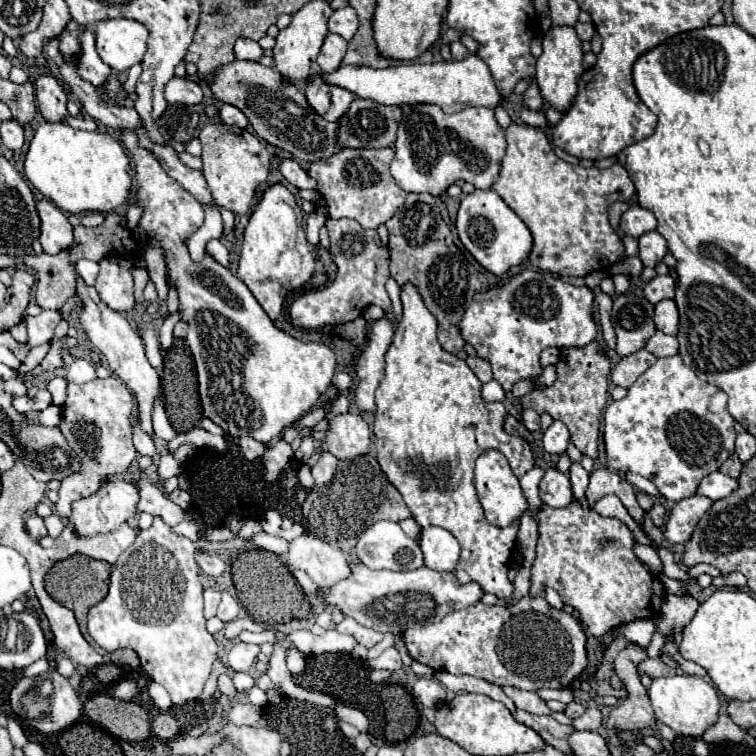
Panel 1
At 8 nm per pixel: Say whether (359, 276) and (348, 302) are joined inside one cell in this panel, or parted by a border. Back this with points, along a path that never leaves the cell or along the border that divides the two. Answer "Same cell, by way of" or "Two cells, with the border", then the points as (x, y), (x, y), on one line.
Same cell, by way of (348, 289)

